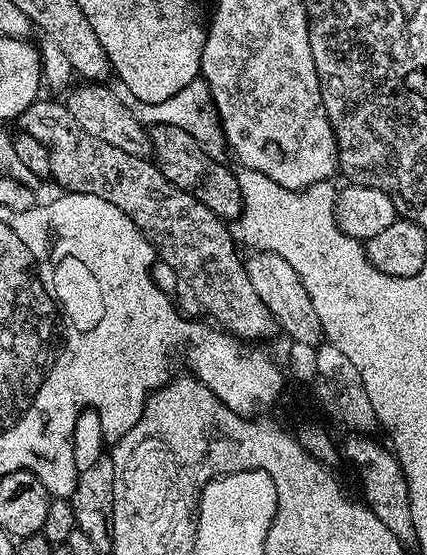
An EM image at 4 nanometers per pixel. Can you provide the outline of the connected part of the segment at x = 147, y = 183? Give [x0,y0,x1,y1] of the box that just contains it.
[21,100,280,339]

